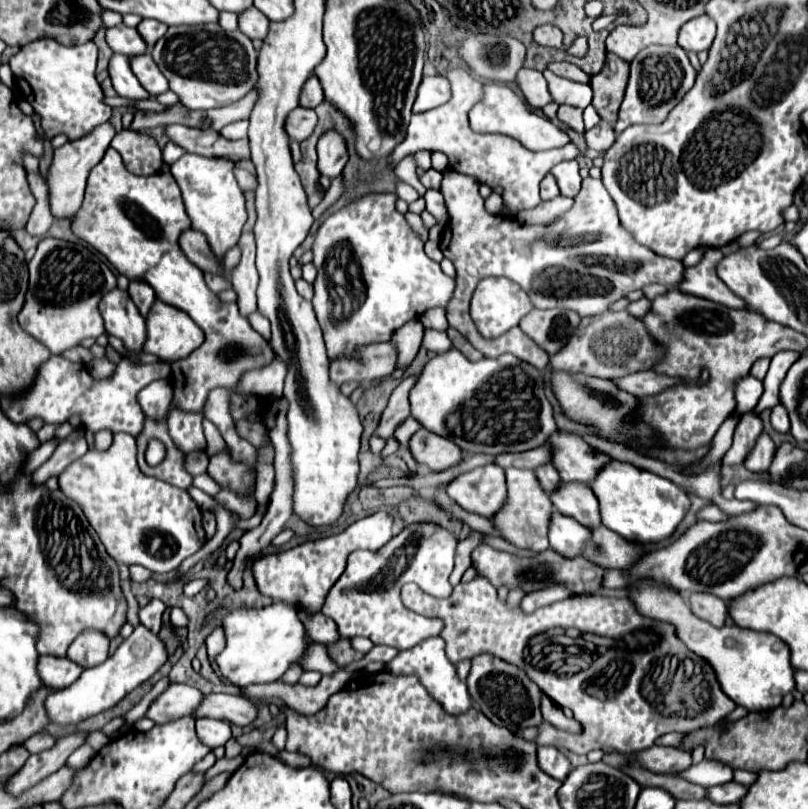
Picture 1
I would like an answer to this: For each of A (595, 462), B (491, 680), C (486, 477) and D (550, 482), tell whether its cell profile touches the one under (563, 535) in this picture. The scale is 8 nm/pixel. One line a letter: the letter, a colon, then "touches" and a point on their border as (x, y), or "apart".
A: apart
B: apart
C: apart
D: apart

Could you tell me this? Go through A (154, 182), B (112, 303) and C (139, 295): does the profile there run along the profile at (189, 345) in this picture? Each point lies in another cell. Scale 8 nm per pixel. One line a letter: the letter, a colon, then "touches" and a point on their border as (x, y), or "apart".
A: touches (192, 320)
B: touches (146, 334)
C: touches (150, 308)

